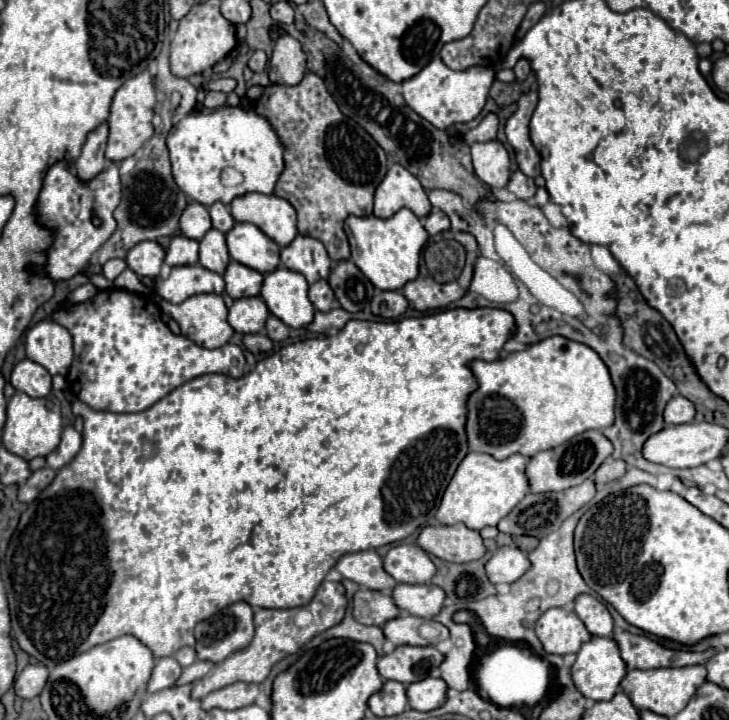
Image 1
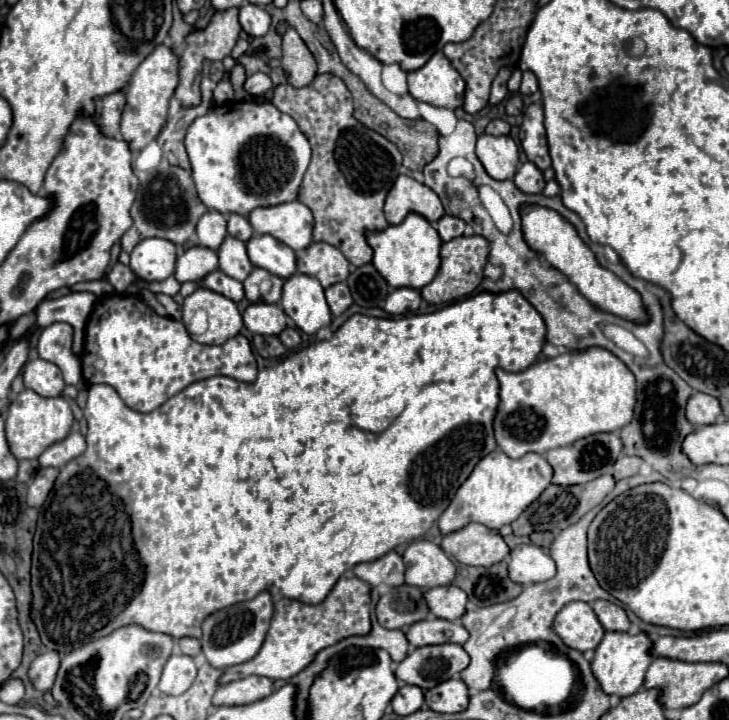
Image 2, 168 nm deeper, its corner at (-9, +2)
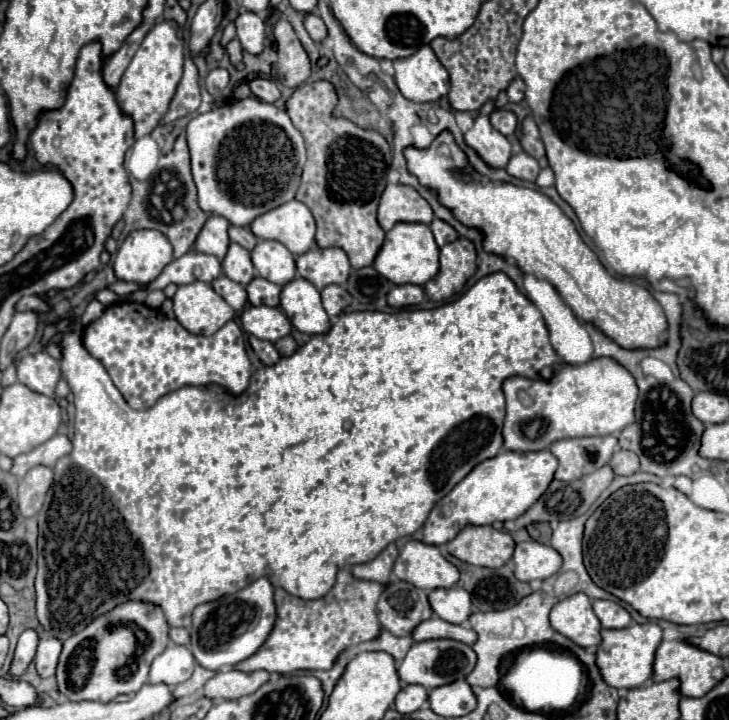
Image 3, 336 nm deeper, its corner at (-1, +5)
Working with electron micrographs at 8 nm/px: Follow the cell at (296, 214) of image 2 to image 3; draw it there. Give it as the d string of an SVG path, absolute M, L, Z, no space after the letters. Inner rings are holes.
M290 200L266 214L254 218L250 230L256 238L262 240L278 240L292 254L302 254L314 244L314 218L310 210L298 202Z

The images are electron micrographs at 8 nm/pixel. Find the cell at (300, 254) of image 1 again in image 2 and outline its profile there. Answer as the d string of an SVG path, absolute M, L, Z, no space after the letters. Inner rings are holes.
M312 243L302 257L298 257L298 271L312 275L320 281L324 289L334 283L346 281L350 273L350 263L340 249L328 243Z

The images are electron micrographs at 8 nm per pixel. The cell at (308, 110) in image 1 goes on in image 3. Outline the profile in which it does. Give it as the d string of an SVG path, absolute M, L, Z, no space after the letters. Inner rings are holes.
M328 80L302 84L286 100L286 112L302 132L308 150L296 200L304 202L316 220L316 244L320 248L342 248L356 270L358 266L370 266L384 242L384 230L376 222L376 208L386 188L392 148L382 134L364 130L352 120L336 118L332 114L332 102L334 106L338 104L338 94Z

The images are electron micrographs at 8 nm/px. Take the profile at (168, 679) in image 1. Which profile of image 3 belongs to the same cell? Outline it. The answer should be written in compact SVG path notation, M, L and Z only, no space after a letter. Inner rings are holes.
M170 644L150 666L150 684L178 686L192 676L194 656L186 646Z

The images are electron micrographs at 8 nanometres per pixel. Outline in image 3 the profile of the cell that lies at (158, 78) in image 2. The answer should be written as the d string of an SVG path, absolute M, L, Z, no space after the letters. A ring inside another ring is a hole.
M172 20L156 24L136 50L116 90L118 106L126 116L132 118L136 138L150 134L168 110L168 104L180 82L180 62L184 62L184 52L184 42L178 38L178 26Z

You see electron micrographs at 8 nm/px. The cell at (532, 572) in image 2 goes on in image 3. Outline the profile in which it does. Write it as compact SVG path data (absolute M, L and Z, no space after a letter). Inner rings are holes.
M536 540L516 544L512 562L514 562L514 576L520 582L550 578L562 566L562 558L552 546L540 544Z

